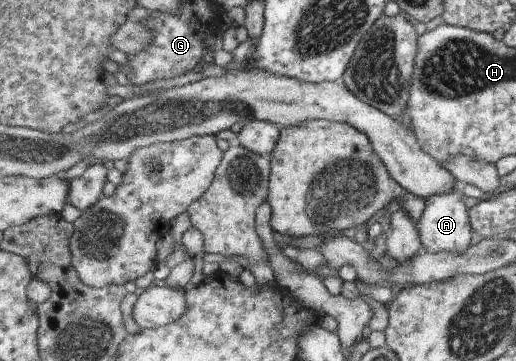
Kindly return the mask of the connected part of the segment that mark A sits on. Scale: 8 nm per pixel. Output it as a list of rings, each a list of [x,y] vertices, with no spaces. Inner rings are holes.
[[[464,181],[447,194],[441,196],[430,196],[425,199],[426,206],[420,219],[420,228],[418,228],[419,240],[422,249],[436,254],[438,252],[450,252],[461,254],[468,249],[472,243],[472,226],[468,217],[469,208],[462,201],[461,188]]]

